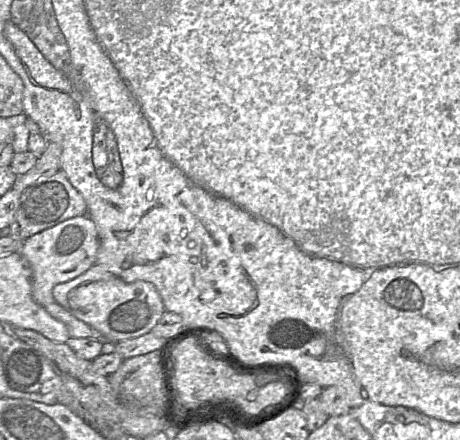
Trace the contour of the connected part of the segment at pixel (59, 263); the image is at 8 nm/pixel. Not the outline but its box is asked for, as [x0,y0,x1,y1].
[20,214,109,343]

